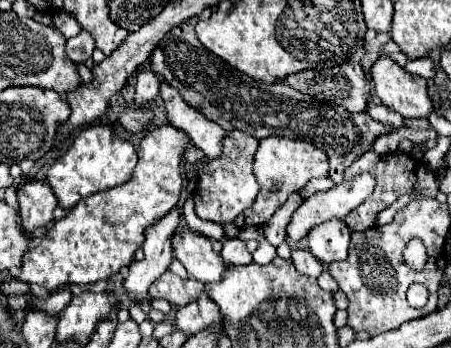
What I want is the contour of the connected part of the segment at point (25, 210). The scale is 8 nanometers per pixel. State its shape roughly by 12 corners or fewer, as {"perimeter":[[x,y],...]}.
{"perimeter":[[27,179],[17,197],[29,233],[53,221],[49,183]]}

